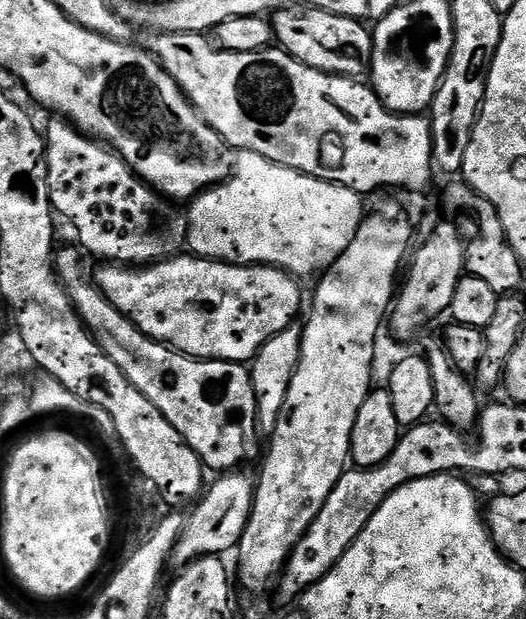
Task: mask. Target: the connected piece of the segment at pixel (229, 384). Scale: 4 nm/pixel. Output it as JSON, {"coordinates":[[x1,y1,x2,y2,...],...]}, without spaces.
{"coordinates":[[66,247,63,251,61,248,57,252,56,274,79,318,85,323,87,331,102,346,104,353,112,357,112,361,116,361,124,377,128,377,128,381,132,381,132,385,136,385,136,389,140,389,140,393,144,393,144,397,148,397,148,401,152,401,152,405,156,405,156,409,164,413,164,417,173,425,176,433,180,433,182,440,202,458,203,468,210,470,211,467,212,470,218,471,214,473,230,473,241,468,238,466,245,459,250,459,257,453,258,435,260,436,256,393,249,370,241,363,225,363,223,359,191,359,189,355,175,351,165,343,156,343,148,338,102,296,102,292,91,280,90,283,86,280,86,275,82,272,83,256,79,248,74,247]]}

